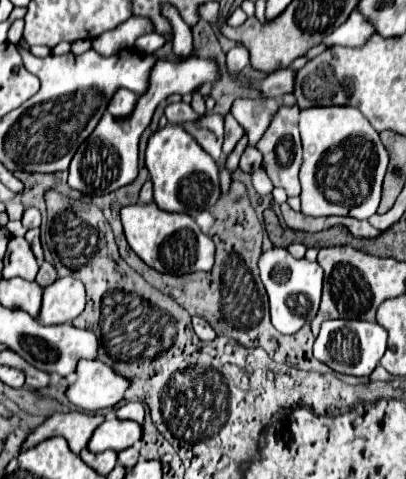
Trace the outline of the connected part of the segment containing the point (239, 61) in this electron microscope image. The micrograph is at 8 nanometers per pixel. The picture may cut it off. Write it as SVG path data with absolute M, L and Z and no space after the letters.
M242 44L236 46L236 48L232 48L232 50L228 52L226 66L228 66L228 72L230 72L232 76L234 76L236 72L244 70L248 64L250 64L250 54L248 54L248 50L246 50Z

